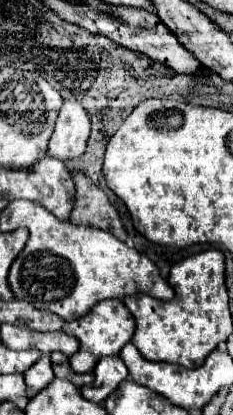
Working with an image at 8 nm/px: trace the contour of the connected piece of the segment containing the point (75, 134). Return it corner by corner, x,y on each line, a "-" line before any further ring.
65,101
49,141
49,155
61,161
81,157
87,147
91,123
79,103

